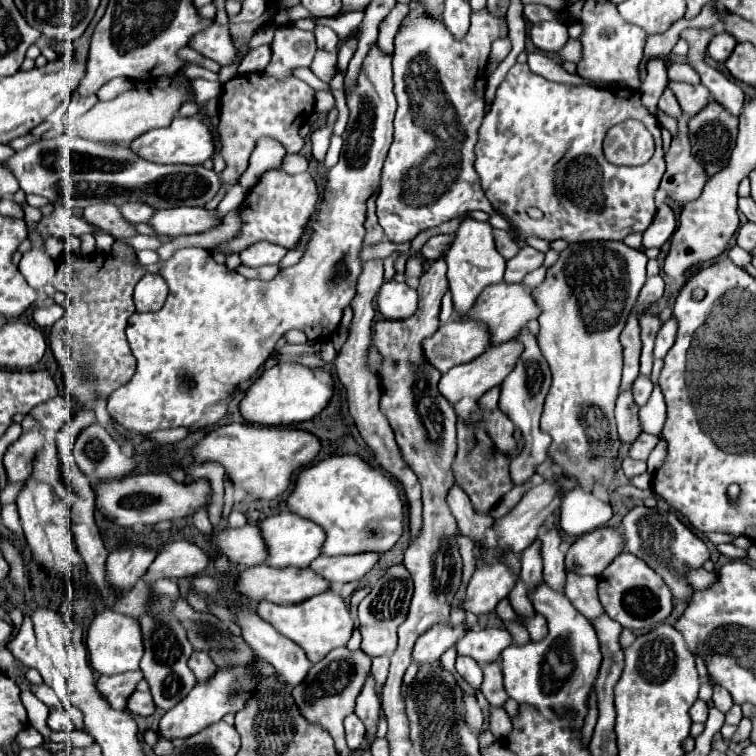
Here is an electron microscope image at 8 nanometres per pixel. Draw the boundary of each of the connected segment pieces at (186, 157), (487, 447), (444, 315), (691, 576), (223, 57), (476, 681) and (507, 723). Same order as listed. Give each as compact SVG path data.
M175 116L175 120L169 126L149 130L143 136L139 136L137 140L133 140L131 148L141 158L145 158L149 162L157 162L157 164L203 164L215 152L213 134L199 116L191 116L191 118Z
M461 420L457 422L457 456L453 460L453 474L455 482L467 492L477 514L487 514L513 488L509 458L493 448L493 442L489 434L485 434L485 428L477 424L467 426Z
M448 289L442 298L439 320L441 323L446 323L450 319L453 319L453 317L454 317L454 308L453 308L452 295L450 290Z
M697 568L693 572L685 572L685 580L689 580L689 586L693 586L693 590L705 590L717 580L717 576L713 572Z
M213 22L205 32L199 32L191 42L191 48L195 48L205 58L211 58L219 62L221 66L229 66L237 60L237 48L233 46L233 40L229 36L229 28L219 26Z
M457 656L455 670L457 670L457 672L459 672L459 676L461 676L465 682L469 682L473 688L479 688L479 686L481 686L483 672L481 672L481 666L479 666L473 658Z
M489 706L489 726L491 726L491 732L499 740L505 740L507 732L511 732L511 720L509 720L507 712L497 706Z

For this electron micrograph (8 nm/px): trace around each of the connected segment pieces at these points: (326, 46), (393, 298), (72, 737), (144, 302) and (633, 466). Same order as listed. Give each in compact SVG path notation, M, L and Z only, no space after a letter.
M315 26L315 38L317 38L317 46L323 50L337 50L339 44L339 36L329 28L329 26Z
M389 280L377 292L377 310L391 320L409 318L417 310L417 292L409 288L405 282Z
M75 730L73 734L67 734L67 738L63 738L63 742L71 742L71 746L85 748L85 746L91 746L91 744L93 744L93 738L91 738L87 732Z
M145 274L135 286L135 306L137 312L153 312L165 304L167 286L165 280L157 274Z
M625 458L623 464L621 464L621 468L623 468L625 476L631 478L631 476L639 476L639 474L643 474L643 472L647 470L647 464L645 464L645 462L637 462L637 460L633 462L631 458Z

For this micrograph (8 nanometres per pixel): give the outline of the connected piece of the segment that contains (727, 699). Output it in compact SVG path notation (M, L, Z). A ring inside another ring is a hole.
M715 686L715 692L713 692L713 704L715 704L717 710L729 712L729 708L733 706L733 700L731 700L731 696L729 696L729 692L727 692L725 688Z

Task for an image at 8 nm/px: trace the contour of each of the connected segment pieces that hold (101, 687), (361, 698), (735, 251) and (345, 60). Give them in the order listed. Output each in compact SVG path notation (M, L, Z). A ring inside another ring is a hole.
M125 672L117 676L101 676L97 682L97 690L105 700L109 702L111 708L125 710L129 694L135 690L137 682L143 678L141 672Z
M369 674L361 694L357 696L355 714L361 718L361 722L367 726L367 736L373 738L377 732L377 716L379 716L379 698L375 694L375 678Z
M739 246L729 248L727 256L729 256L729 258L731 258L731 262L733 262L733 264L737 264L739 268L745 268L745 264L749 264L749 262L751 262L751 254L749 254L749 252L745 252L745 250L743 250L743 248L739 248Z
M359 34L347 38L347 40L341 44L341 48L339 48L339 64L337 64L337 70L347 72L347 64L349 64L349 60L353 58L353 54L355 54L355 50L357 50L357 40L359 40Z

